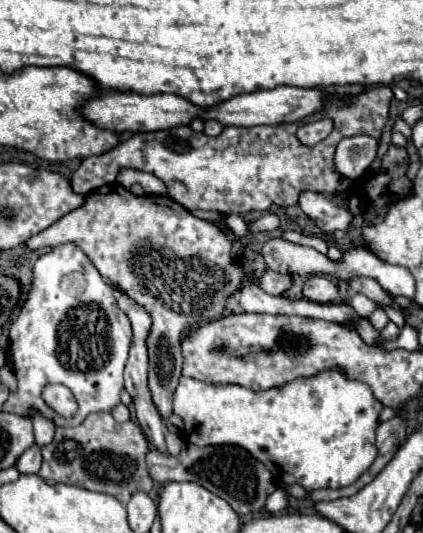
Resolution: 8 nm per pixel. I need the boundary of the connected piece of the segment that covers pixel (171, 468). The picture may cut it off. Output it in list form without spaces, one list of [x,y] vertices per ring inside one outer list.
[[[184,443],[182,451],[178,455],[160,453],[160,451],[152,449],[146,457],[146,463],[148,463],[150,475],[154,477],[156,483],[166,483],[166,481],[200,483],[204,489],[208,489],[214,495],[228,501],[230,507],[238,515],[248,515],[248,513],[260,511],[266,503],[266,497],[270,493],[274,493],[274,489],[276,489],[270,471],[258,459],[254,459],[246,449],[242,449],[238,445],[198,447],[192,443]]]

